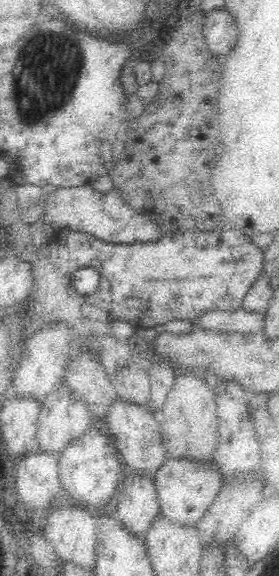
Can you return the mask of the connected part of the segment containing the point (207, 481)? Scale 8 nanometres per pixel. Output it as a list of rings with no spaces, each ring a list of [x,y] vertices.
[[[167,455],[152,477],[155,477],[161,511],[165,513],[165,517],[177,523],[195,523],[205,513],[205,509],[209,507],[209,503],[215,499],[217,491],[223,485],[221,483],[223,477],[217,469],[217,462],[212,457],[195,459]]]

